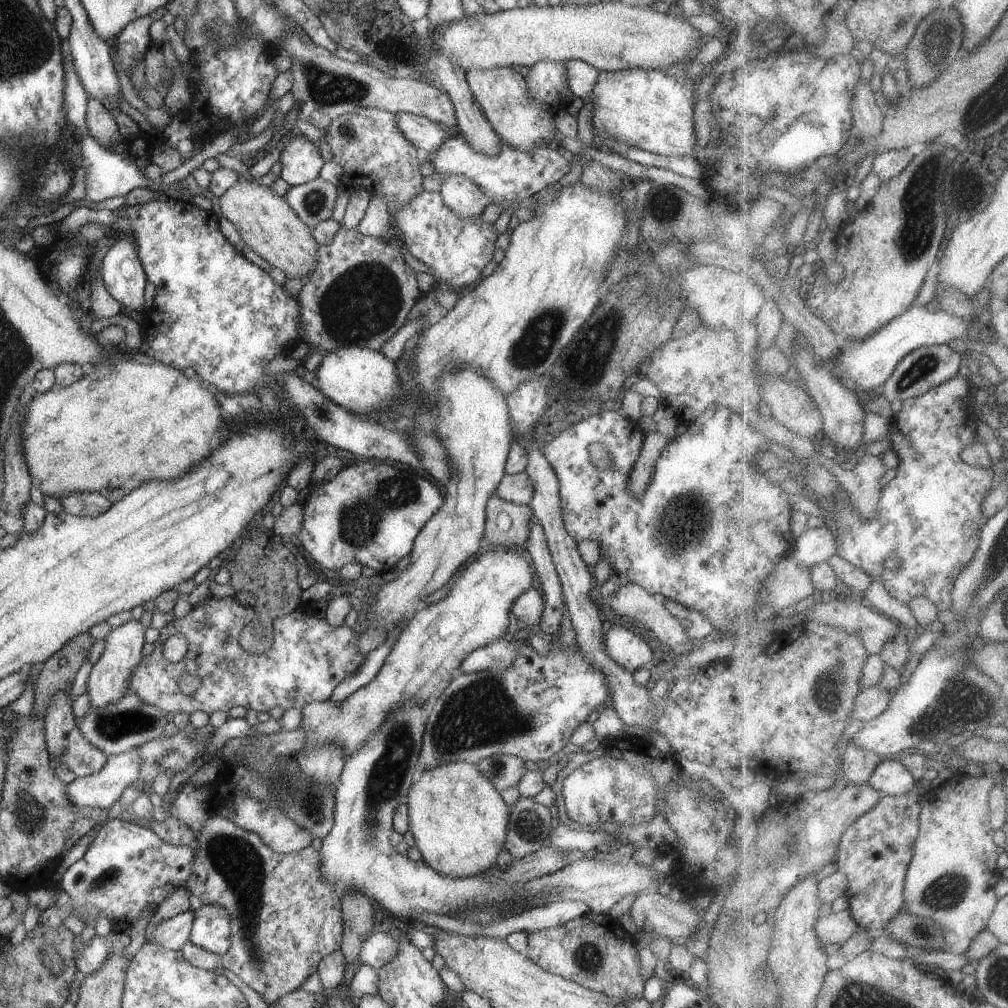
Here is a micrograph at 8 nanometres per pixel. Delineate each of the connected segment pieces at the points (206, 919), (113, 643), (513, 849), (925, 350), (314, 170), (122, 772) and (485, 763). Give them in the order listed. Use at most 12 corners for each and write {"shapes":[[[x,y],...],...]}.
{"shapes":[[[203,904],[188,940],[219,956],[232,931],[225,908]],[[133,618],[114,628],[92,667],[90,711],[130,694],[142,662],[145,628]],[[518,798],[505,849],[514,860],[548,845],[550,810]],[[950,344],[911,352],[885,384],[891,402],[915,399],[958,376]],[[298,130],[280,151],[291,187],[318,177],[320,149]],[[137,748],[109,755],[100,772],[74,777],[79,807],[110,809],[139,779]],[[492,755],[476,766],[498,792],[516,788],[525,760]]]}

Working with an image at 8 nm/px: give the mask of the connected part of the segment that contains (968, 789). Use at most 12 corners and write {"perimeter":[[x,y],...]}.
{"perimeter":[[994,776],[921,797],[912,914],[967,954],[999,906]]}

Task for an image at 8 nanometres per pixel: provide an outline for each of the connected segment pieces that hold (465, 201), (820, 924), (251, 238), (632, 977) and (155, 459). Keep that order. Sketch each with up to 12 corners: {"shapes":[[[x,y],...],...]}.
{"shapes":[[[467,176],[442,180],[444,204],[478,219],[490,198]],[[852,909],[815,925],[824,944],[840,947],[862,929]],[[243,176],[219,198],[244,244],[287,278],[319,244],[284,197]],[[589,910],[524,954],[625,1002],[646,982],[634,936]],[[128,359],[35,392],[44,497],[188,472],[223,412],[190,372]]]}

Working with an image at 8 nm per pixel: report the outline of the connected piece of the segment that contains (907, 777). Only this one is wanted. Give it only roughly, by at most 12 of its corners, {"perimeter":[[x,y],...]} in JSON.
{"perimeter":[[901,757],[886,758],[870,784],[884,795],[916,791],[918,779]]}

